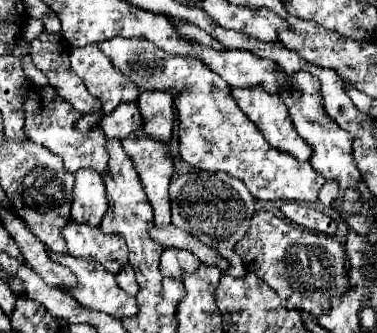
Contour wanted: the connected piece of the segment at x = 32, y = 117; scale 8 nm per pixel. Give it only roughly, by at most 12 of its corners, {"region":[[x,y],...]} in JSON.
{"region":[[52,85],[26,97],[26,137],[64,159],[66,171],[106,171],[102,129],[82,113]]}

